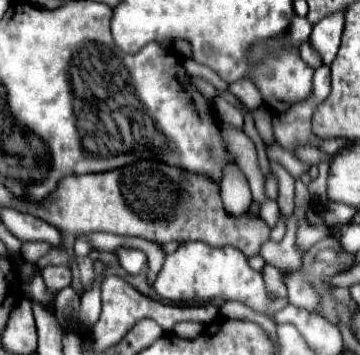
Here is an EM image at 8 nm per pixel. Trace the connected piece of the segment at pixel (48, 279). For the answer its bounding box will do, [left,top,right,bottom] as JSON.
[42,265,72,293]

